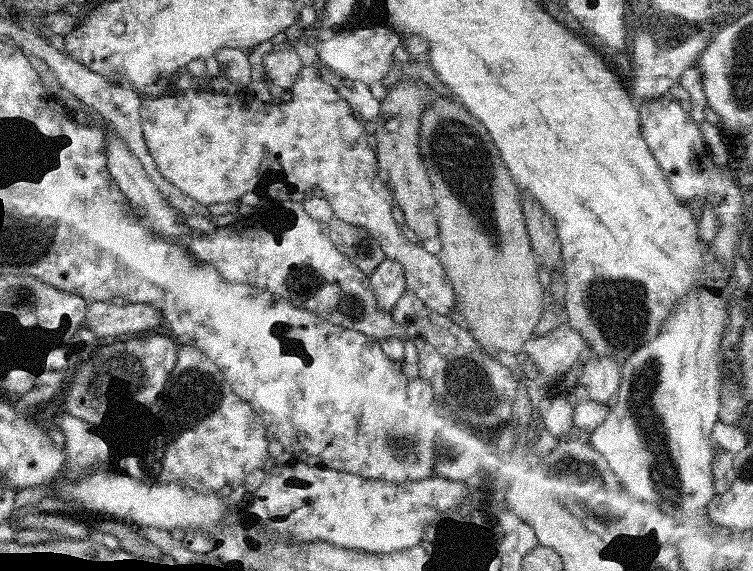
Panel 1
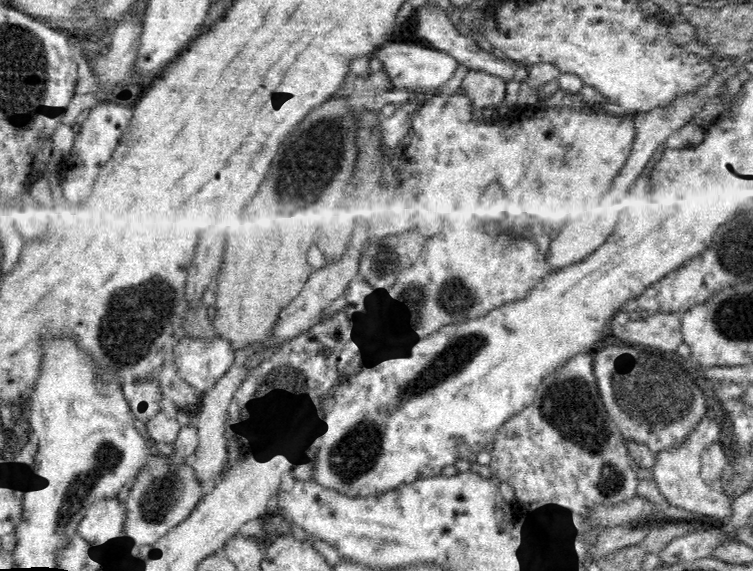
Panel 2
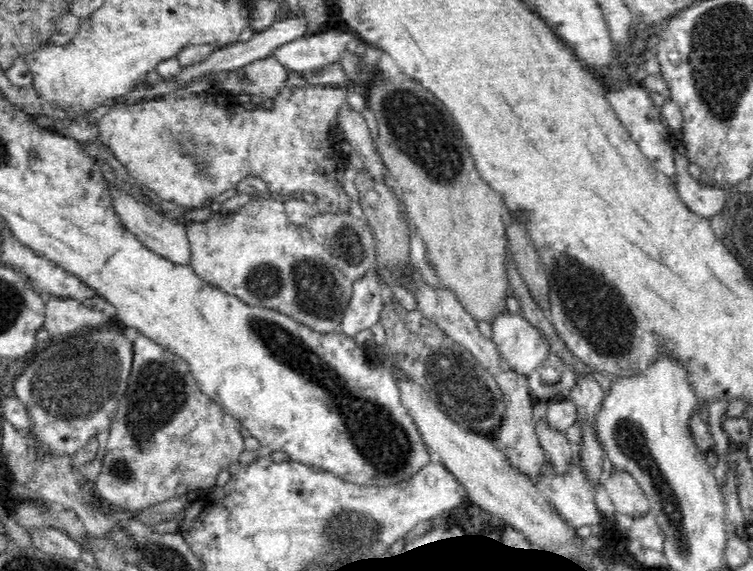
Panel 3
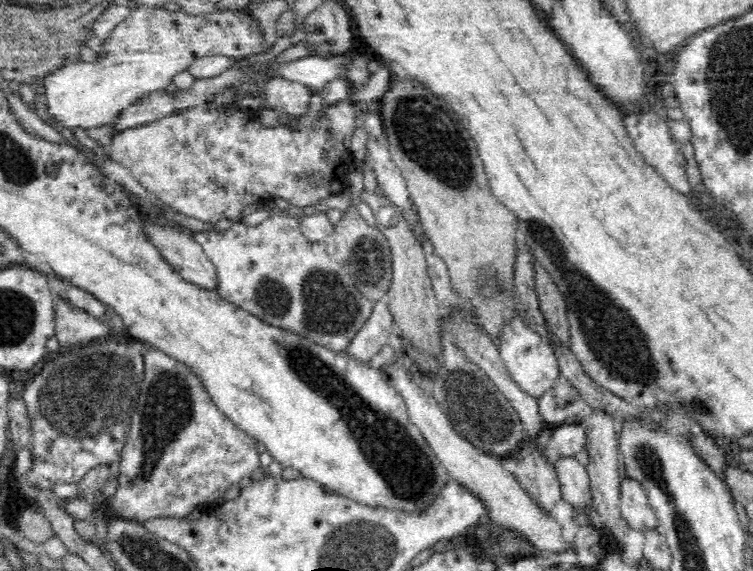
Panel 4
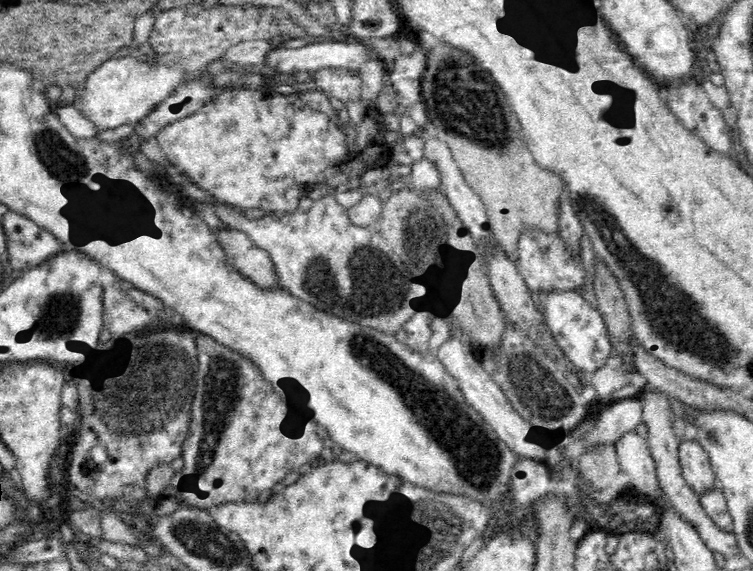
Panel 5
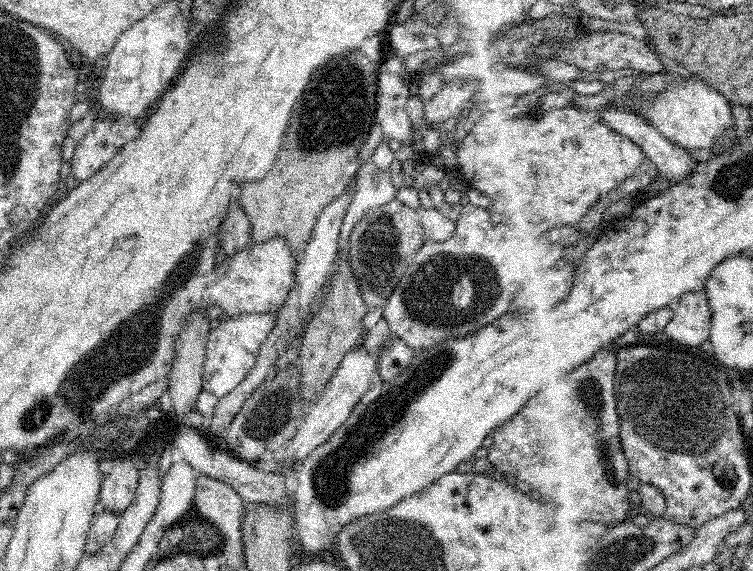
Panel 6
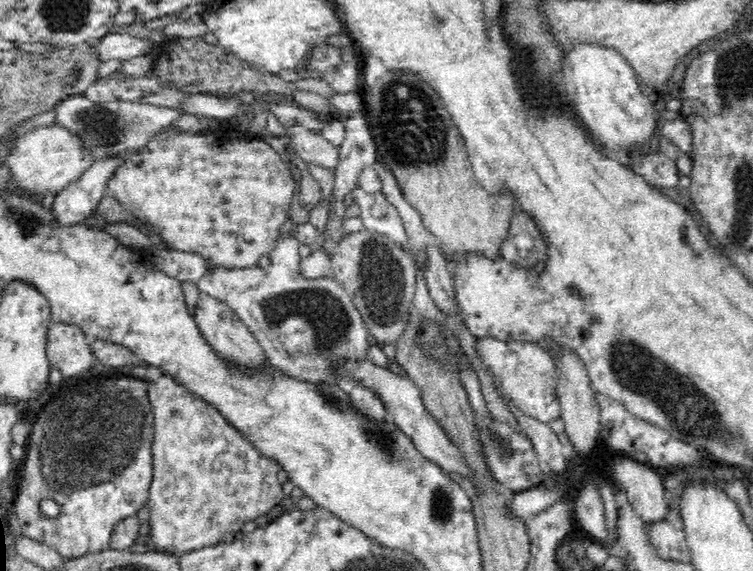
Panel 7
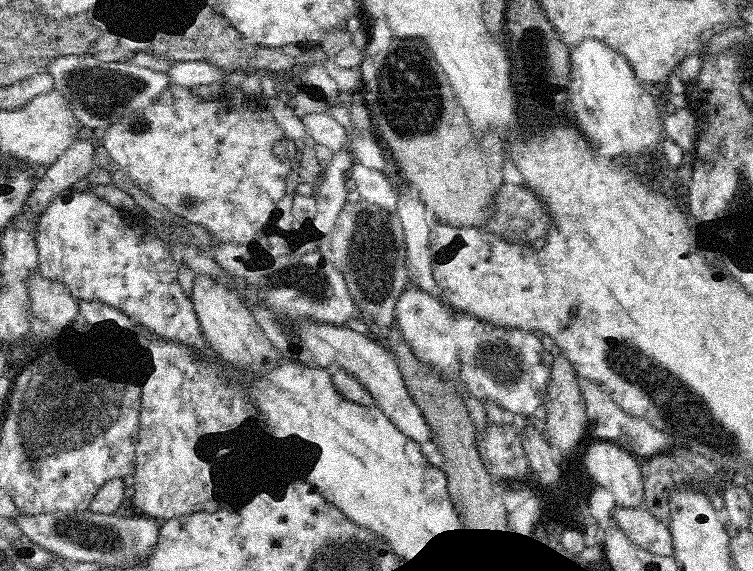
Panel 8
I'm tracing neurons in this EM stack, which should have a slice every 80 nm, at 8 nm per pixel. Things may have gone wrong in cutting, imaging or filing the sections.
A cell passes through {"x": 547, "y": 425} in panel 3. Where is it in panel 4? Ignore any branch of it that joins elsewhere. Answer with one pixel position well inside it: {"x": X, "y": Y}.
{"x": 575, "y": 485}

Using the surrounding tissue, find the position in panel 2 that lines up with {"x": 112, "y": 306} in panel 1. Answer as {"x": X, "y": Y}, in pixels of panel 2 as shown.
{"x": 652, "y": 320}

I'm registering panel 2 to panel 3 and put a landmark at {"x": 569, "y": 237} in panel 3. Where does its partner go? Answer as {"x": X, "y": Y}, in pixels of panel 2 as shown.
{"x": 160, "y": 255}

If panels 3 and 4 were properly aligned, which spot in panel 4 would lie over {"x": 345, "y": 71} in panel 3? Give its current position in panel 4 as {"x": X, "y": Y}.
{"x": 363, "y": 87}

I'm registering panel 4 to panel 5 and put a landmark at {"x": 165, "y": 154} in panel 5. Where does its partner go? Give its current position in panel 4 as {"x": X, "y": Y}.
{"x": 119, "y": 163}

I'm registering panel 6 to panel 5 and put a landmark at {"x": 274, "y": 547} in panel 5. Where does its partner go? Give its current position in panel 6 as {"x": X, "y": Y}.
{"x": 543, "y": 554}

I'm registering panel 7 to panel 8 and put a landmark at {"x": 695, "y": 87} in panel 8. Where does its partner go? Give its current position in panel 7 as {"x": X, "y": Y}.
{"x": 692, "y": 94}

